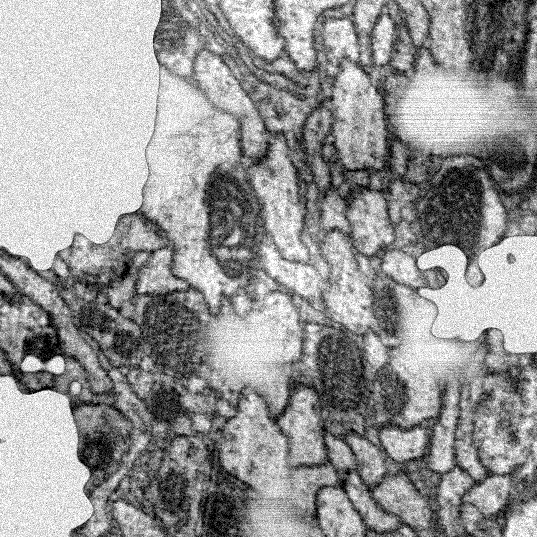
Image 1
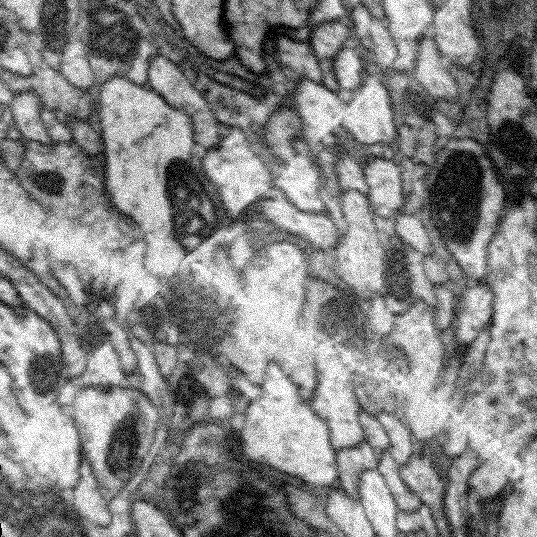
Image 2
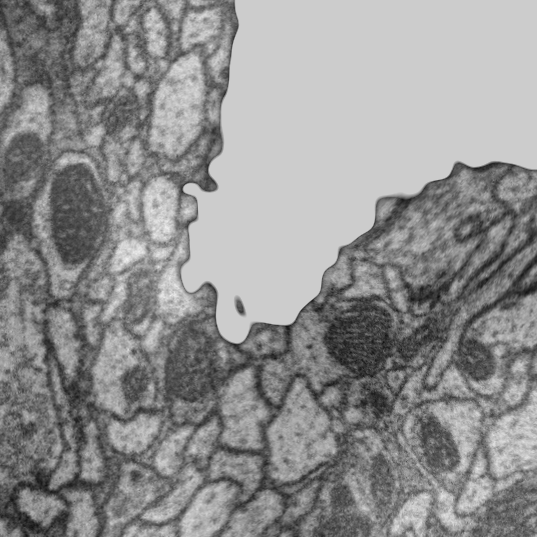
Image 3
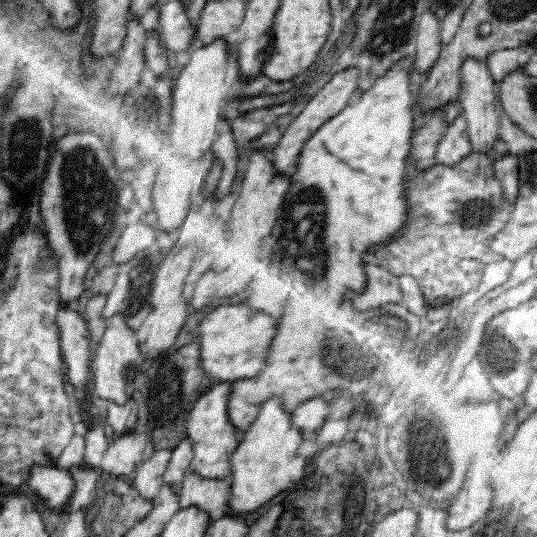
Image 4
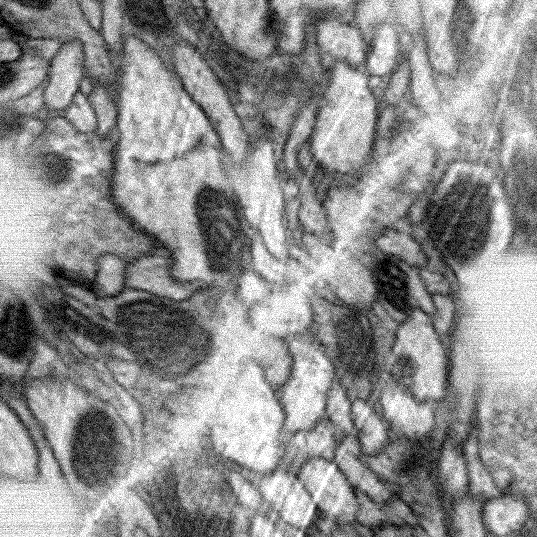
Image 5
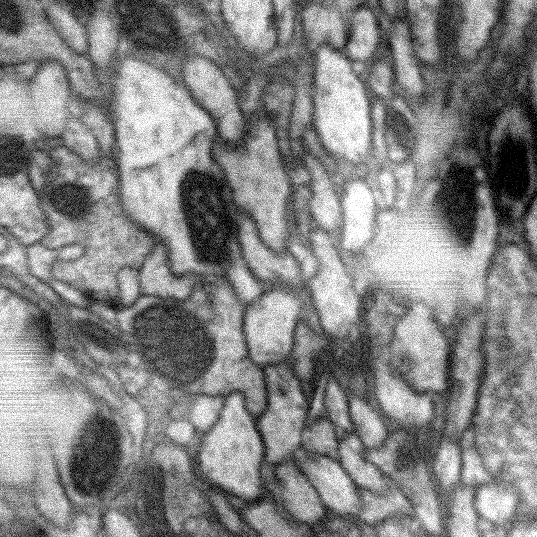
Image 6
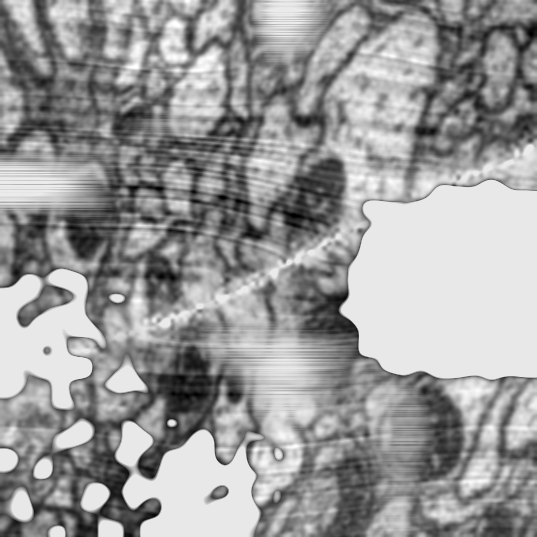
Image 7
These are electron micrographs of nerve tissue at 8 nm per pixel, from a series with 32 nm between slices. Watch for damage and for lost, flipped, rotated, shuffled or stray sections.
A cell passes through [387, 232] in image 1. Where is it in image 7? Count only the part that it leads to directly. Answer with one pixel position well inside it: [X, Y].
[176, 179]

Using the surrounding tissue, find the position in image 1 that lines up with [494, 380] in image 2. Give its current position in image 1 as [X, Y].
[495, 411]

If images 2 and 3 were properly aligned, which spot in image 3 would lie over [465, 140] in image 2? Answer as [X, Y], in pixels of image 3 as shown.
[73, 151]

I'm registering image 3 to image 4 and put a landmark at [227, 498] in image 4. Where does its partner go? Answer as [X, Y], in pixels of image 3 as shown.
[265, 468]

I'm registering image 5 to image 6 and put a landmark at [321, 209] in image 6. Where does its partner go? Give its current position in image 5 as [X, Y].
[306, 214]

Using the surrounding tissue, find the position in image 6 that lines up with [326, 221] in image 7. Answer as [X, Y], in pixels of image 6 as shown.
[194, 217]

